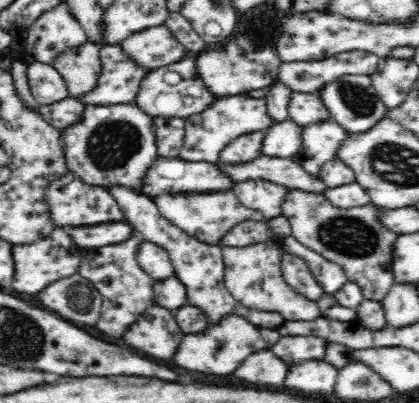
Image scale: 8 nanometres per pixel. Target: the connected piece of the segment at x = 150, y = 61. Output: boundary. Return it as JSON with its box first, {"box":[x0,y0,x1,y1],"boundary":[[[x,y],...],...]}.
{"box":[120,24,186,70],"boundary":[[[165,24],[134,32],[120,43],[135,63],[151,70],[176,63],[186,52]]]}

